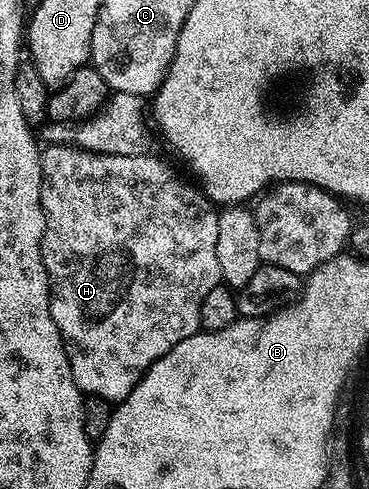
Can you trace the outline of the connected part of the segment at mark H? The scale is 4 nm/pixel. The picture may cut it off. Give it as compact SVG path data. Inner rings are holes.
M76 144L70 146L46 146L41 150L41 168L43 169L43 187L41 188L41 204L45 216L45 232L41 240L41 260L45 264L47 283L51 285L51 311L53 324L61 332L67 343L69 368L73 372L73 380L84 395L93 398L105 398L112 404L118 404L133 392L135 385L143 378L153 363L161 360L165 352L169 352L181 340L200 333L199 317L201 316L201 300L215 286L223 282L221 264L217 264L217 228L220 211L194 181L186 182L173 167L154 153L135 156L97 154L84 150Z

